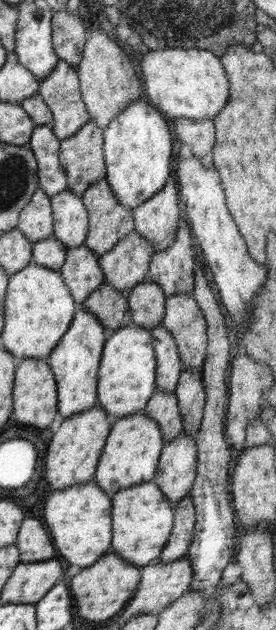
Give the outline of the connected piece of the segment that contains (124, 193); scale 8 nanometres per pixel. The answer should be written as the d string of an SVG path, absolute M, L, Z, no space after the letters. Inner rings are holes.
M141 95L133 100L124 110L114 117L103 131L103 157L106 167L106 178L122 206L136 208L141 202L152 198L166 184L168 178L174 174L172 164L172 134L161 111L146 101Z

